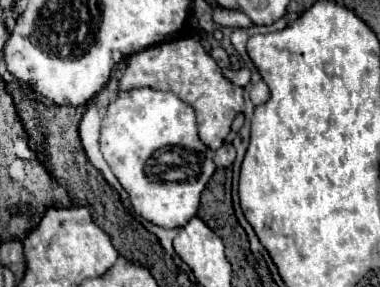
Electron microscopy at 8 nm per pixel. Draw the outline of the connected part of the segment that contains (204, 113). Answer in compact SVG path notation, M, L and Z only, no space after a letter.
M193 37L161 43L157 47L149 47L131 55L127 69L117 83L117 91L121 93L133 87L169 91L179 99L185 99L185 103L189 103L197 115L197 131L201 135L201 141L213 151L223 145L225 137L231 131L231 121L237 113L243 111L243 89L225 79L215 59Z

